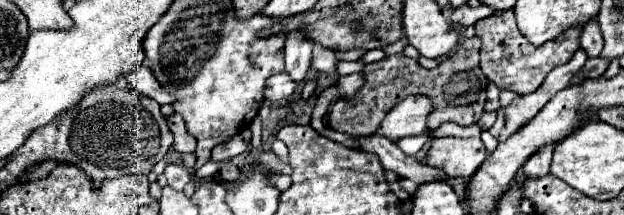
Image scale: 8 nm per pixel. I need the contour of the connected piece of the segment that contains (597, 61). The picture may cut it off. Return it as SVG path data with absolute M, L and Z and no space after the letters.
M590 57L590 59L586 61L586 65L584 65L584 71L582 71L576 79L572 79L572 83L580 83L582 79L590 77L590 71L592 71L594 75L602 75L602 73L606 71L606 67L608 67L608 61L606 61L604 57Z

